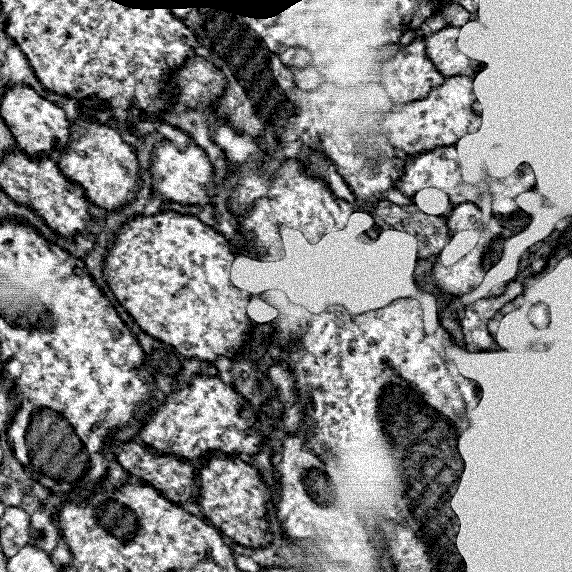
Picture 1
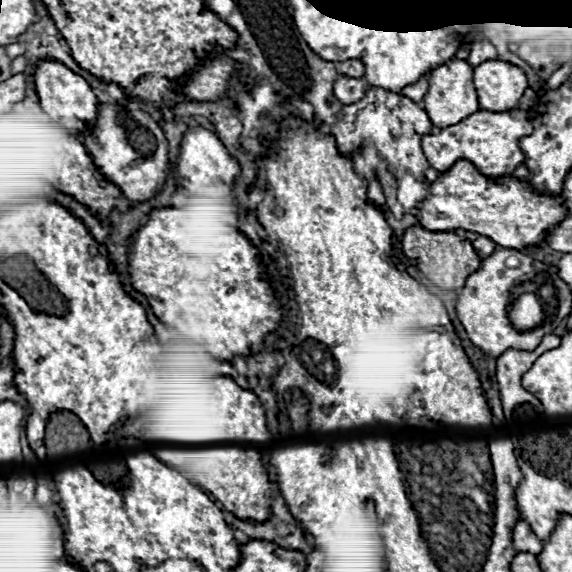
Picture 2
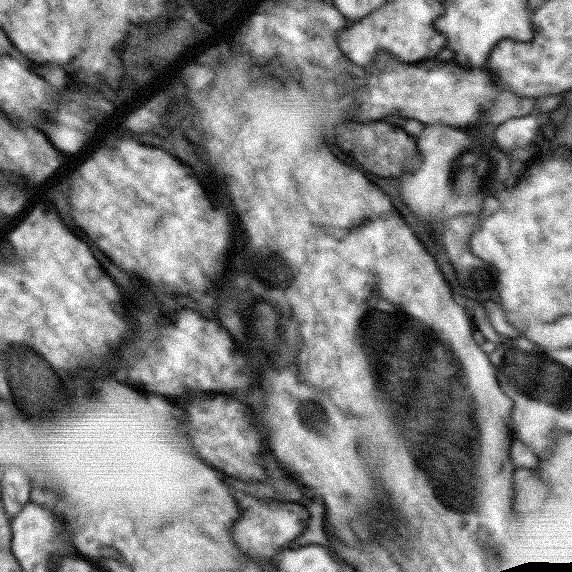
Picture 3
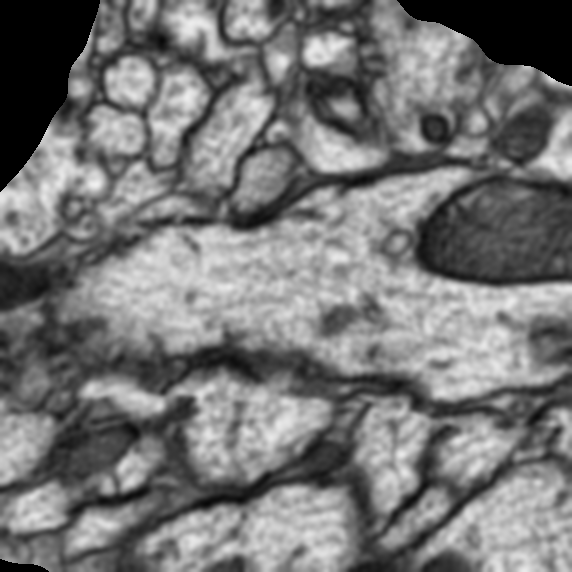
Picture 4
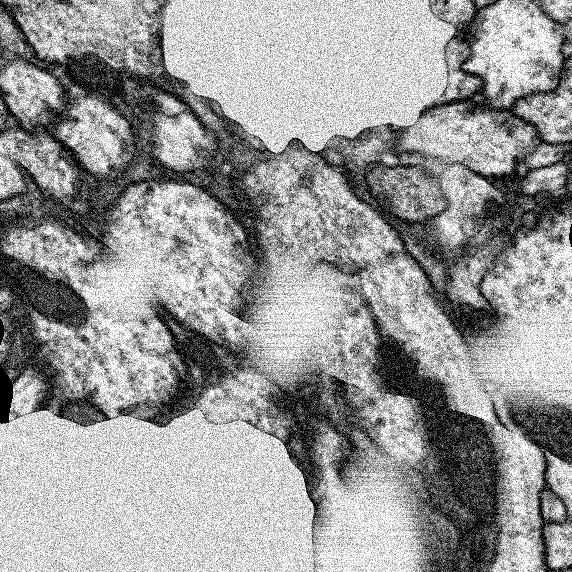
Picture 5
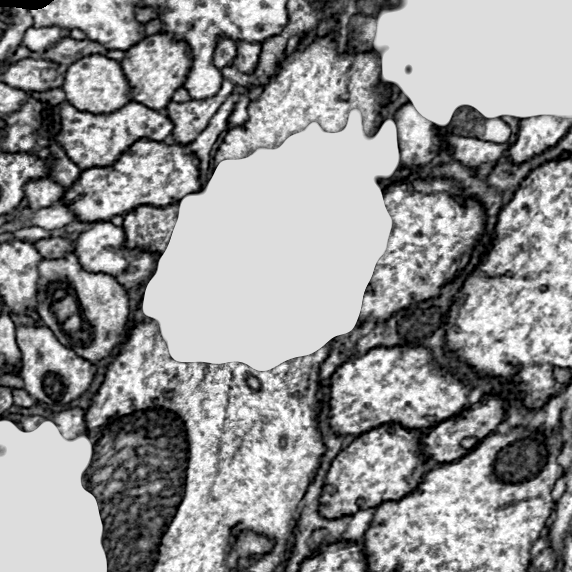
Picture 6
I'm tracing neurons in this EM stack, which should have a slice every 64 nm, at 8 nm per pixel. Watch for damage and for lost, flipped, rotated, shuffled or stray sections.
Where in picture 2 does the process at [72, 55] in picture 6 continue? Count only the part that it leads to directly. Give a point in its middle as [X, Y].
[544, 57]

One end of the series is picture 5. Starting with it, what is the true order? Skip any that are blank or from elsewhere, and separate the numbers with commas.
5, 1, 3, 2, 4, 6

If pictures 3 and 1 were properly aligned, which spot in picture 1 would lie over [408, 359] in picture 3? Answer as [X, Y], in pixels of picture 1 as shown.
[417, 434]

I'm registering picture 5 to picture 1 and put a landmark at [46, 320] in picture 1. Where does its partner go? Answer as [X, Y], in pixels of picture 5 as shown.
[75, 306]

